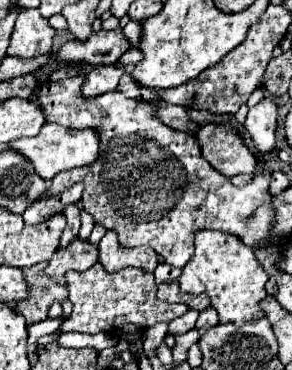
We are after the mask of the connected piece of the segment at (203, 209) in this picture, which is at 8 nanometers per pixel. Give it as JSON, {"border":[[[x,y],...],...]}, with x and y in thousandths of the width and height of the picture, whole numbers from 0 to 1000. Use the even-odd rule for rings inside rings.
{"border":[[[274,203],[219,214],[205,224],[158,224],[151,241],[130,251],[130,278],[151,295],[164,332],[199,332],[240,349],[322,349],[342,376],[342,424],[301,451],[253,457],[247,468],[199,468],[164,505],[164,527],[199,527],[219,516],[219,505],[233,511],[199,532],[144,532],[130,538],[130,549],[103,554],[75,581],[96,608],[130,608],[185,586],[192,576],[212,576],[233,554],[267,554],[281,532],[281,559],[322,586],[322,603],[349,608],[363,624],[404,630],[404,651],[418,668],[507,662],[562,700],[562,711],[616,727],[651,705],[664,684],[664,630],[685,619],[747,619],[795,630],[822,641],[829,657],[849,668],[897,668],[918,651],[918,635],[938,614],[938,559],[932,527],[918,516],[932,462],[904,451],[897,462],[870,468],[877,430],[870,419],[856,419],[856,403],[842,397],[836,376],[795,343],[699,338],[664,376],[644,359],[616,359],[562,338],[534,316],[534,295],[493,268],[445,268],[411,246],[404,257],[336,257],[322,268],[295,268],[274,257],[281,224],[288,208]],[[822,468],[870,468],[870,484],[836,505],[808,505],[788,495],[781,478]]]}

